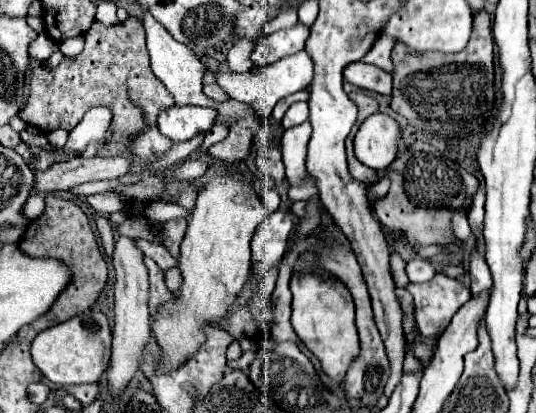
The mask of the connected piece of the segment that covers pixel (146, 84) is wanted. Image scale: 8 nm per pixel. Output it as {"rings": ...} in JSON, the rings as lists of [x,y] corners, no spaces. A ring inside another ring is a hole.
{"rings":[[[129,17],[125,23],[117,27],[105,27],[101,23],[93,23],[93,27],[85,33],[85,49],[77,57],[63,57],[63,61],[47,69],[39,65],[31,73],[29,83],[29,101],[25,109],[19,111],[19,117],[41,131],[53,129],[73,129],[87,109],[105,105],[113,109],[113,143],[109,143],[99,151],[99,156],[129,157],[129,149],[125,141],[141,131],[145,125],[153,125],[161,109],[171,107],[173,95],[165,91],[163,83],[153,75],[149,67],[149,53],[145,47],[145,29],[139,19]]]}

